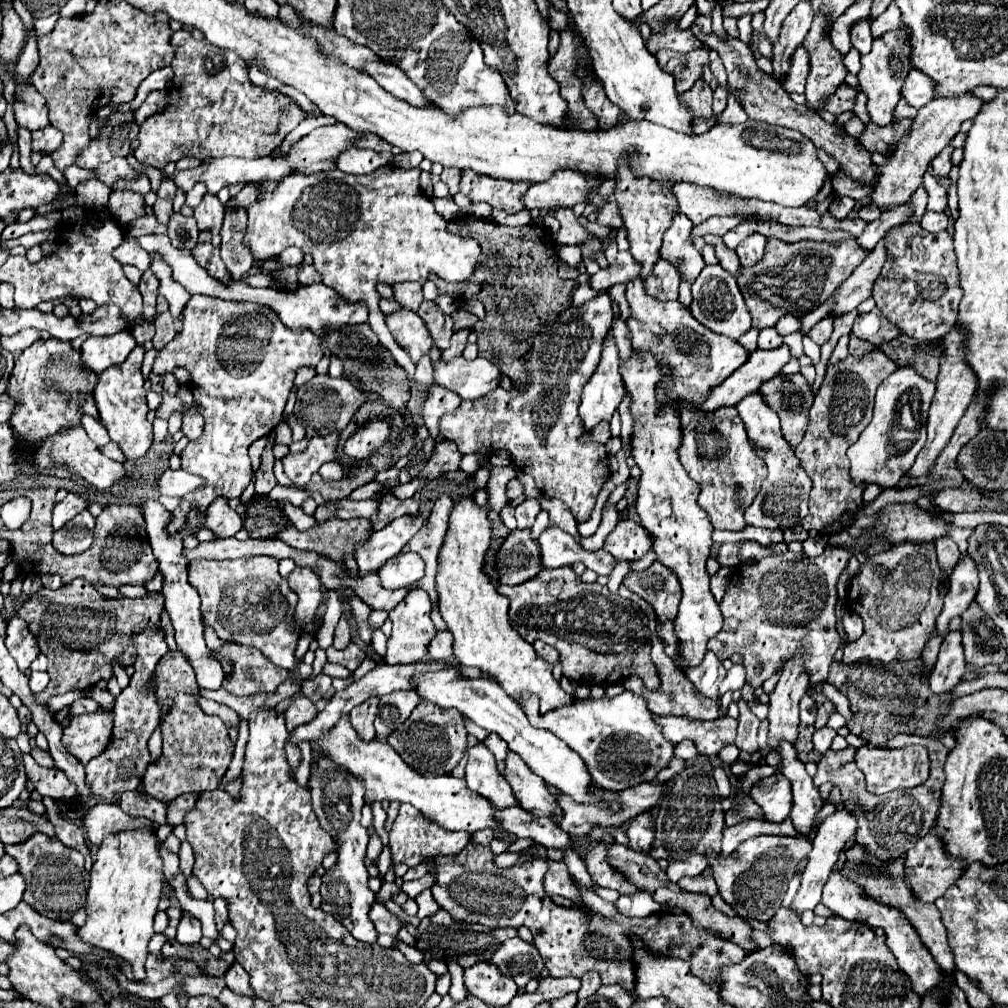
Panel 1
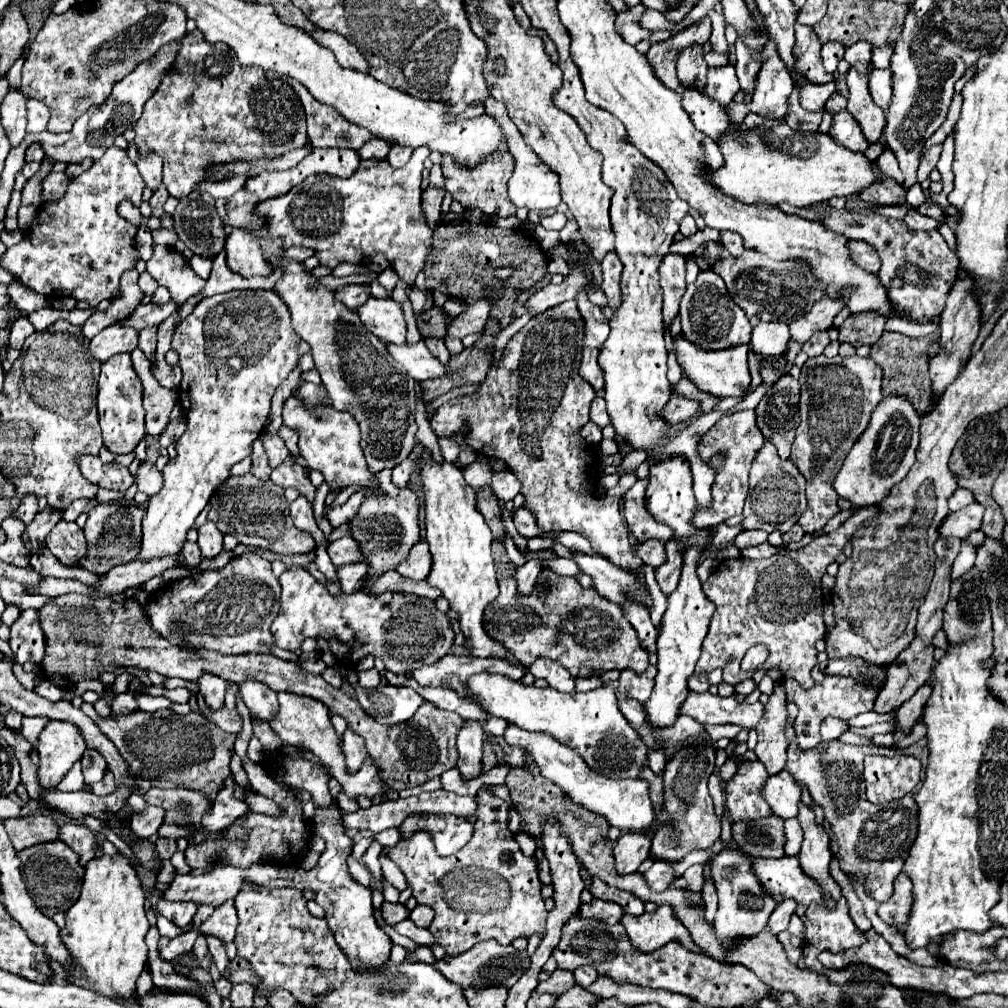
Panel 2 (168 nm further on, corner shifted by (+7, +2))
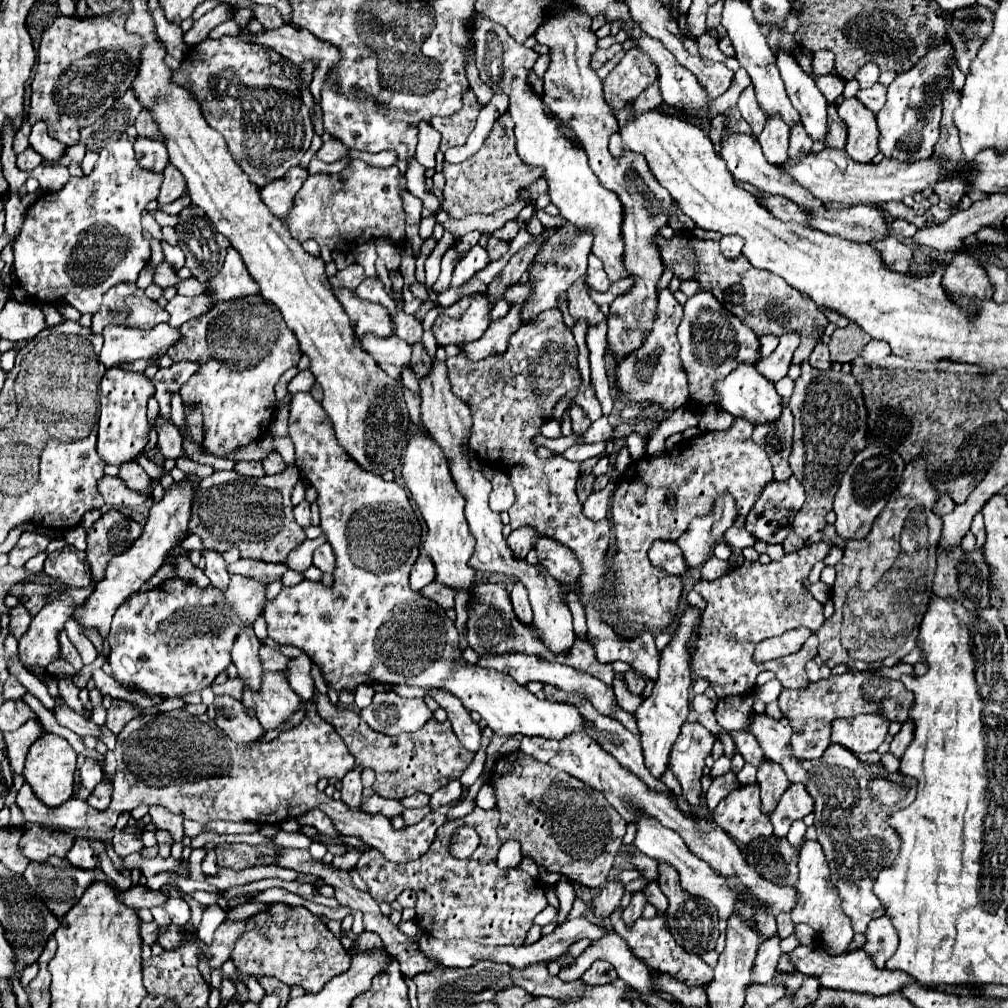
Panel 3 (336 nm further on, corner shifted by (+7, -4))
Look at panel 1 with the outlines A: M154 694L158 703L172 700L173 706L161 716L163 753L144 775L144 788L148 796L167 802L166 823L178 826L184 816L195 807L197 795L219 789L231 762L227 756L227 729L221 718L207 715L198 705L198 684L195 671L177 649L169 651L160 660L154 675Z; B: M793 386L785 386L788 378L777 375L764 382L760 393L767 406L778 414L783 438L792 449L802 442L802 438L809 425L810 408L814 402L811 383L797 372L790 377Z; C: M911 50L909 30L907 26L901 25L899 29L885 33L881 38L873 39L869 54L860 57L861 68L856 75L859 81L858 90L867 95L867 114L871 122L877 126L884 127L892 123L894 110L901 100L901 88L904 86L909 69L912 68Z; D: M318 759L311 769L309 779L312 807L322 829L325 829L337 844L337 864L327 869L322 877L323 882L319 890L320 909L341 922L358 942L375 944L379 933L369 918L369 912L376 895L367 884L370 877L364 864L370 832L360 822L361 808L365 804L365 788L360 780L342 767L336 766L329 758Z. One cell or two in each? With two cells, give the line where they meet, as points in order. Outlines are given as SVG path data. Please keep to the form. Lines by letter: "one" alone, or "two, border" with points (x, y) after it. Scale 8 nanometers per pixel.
A: two, border (196, 795), (194, 793), (181, 793), (167, 803)
B: one
C: one
D: one

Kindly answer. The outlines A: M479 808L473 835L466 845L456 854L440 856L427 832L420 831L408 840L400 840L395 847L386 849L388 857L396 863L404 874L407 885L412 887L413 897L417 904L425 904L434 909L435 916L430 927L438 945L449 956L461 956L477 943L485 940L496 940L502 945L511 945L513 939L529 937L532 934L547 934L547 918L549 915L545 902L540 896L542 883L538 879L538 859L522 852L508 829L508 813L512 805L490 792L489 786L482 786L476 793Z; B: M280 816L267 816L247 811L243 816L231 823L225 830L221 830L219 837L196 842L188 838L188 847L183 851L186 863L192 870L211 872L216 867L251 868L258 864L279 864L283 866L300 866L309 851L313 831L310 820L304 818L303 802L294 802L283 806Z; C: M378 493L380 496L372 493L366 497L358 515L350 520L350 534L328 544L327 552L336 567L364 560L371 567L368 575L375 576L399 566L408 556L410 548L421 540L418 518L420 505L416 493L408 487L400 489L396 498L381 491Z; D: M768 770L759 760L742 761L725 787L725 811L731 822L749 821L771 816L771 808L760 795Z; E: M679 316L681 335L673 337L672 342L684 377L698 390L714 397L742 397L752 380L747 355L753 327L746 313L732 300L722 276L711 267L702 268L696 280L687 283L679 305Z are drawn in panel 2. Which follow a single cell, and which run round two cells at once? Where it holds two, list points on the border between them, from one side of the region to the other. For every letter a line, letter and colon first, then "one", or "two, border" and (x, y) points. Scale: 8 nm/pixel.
A: one
B: one
C: two, border (348, 535), (357, 542), (364, 559)
D: one
E: two, border (681, 335), (704, 348), (720, 348), (740, 343), (748, 345)

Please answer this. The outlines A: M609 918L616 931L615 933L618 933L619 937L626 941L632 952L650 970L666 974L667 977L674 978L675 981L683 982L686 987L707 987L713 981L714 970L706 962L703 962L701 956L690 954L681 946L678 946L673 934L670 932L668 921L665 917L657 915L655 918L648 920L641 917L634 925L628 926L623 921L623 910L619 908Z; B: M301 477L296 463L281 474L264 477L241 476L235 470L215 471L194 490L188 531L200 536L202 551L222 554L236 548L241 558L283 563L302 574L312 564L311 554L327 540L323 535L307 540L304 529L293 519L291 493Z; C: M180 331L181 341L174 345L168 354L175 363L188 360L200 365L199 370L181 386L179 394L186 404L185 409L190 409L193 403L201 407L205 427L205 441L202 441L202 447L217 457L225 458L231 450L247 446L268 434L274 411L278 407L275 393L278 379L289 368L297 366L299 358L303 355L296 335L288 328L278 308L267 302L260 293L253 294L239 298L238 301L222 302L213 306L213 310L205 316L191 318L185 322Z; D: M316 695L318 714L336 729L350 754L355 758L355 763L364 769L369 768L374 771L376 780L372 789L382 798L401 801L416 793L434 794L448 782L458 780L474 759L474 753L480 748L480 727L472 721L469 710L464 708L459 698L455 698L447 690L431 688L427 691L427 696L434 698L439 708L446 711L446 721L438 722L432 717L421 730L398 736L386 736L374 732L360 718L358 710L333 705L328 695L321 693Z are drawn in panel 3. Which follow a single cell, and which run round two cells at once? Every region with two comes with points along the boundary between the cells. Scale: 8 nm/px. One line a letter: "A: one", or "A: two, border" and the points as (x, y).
A: one
B: two, border (306, 540), (304, 539), (296, 545), (286, 555), (283, 562)
C: one
D: two, border (447, 719), (453, 733), (473, 753)

